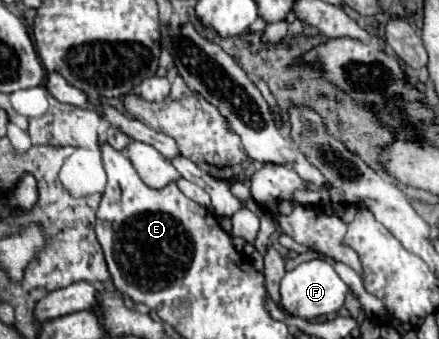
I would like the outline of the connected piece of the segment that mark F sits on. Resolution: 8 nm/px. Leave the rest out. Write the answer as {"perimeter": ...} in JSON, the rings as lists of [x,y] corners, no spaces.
{"perimeter":[[[312,260],[312,262],[304,262],[296,270],[284,274],[284,278],[280,282],[280,304],[292,316],[298,316],[304,320],[314,320],[318,316],[338,312],[344,304],[346,292],[348,292],[348,286],[342,282],[342,278],[336,274],[336,270],[328,262]]]}

